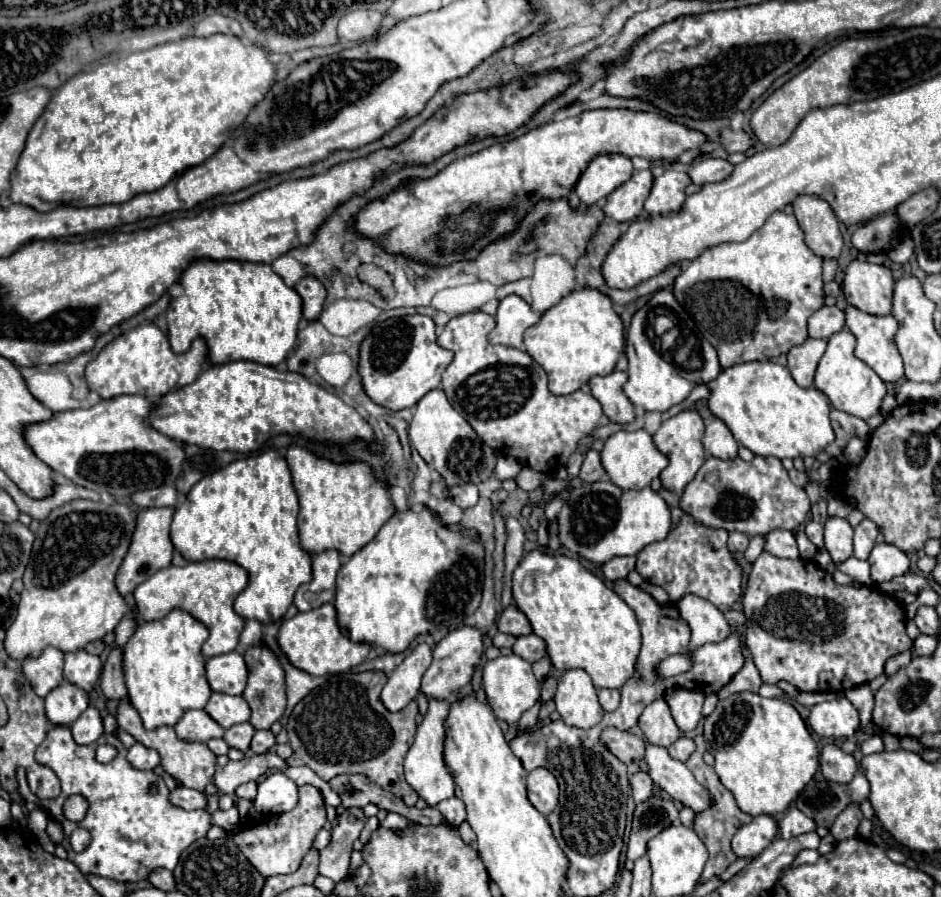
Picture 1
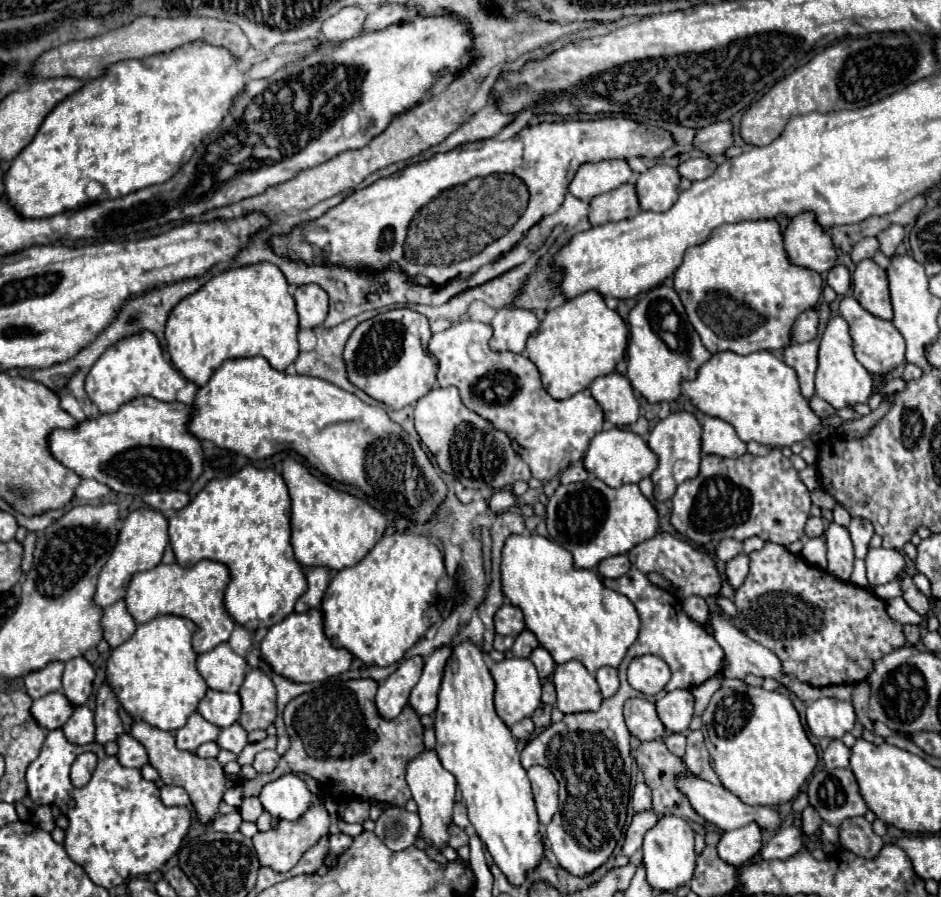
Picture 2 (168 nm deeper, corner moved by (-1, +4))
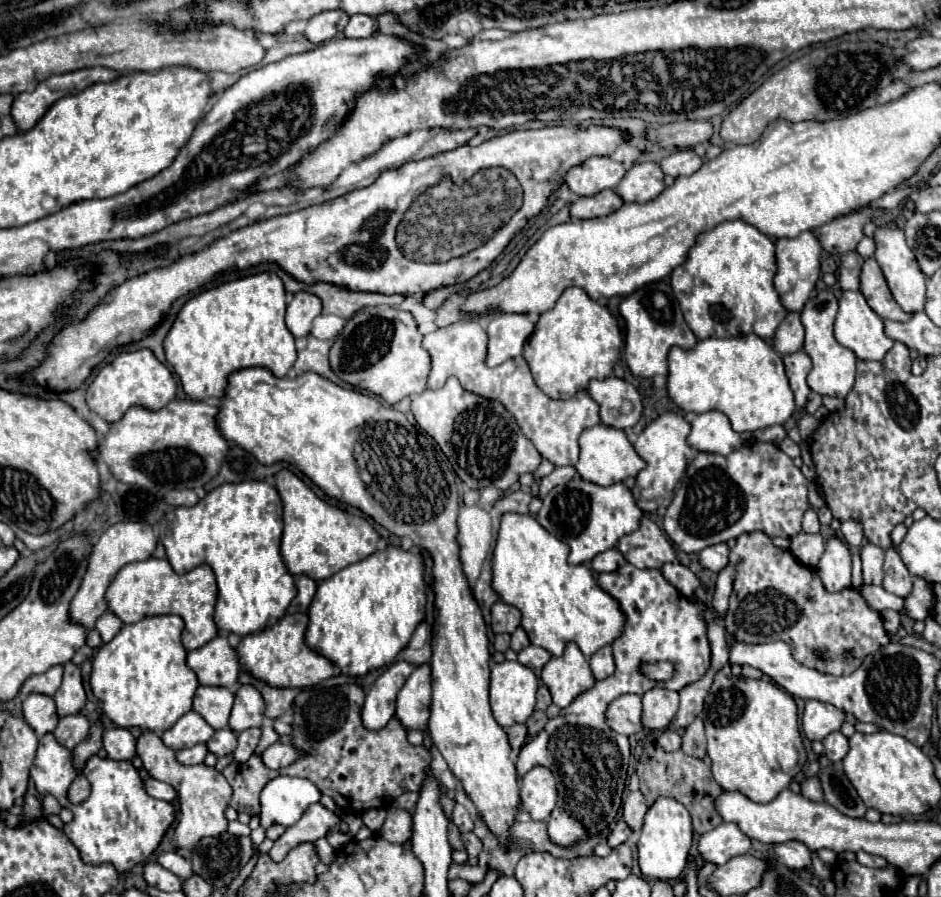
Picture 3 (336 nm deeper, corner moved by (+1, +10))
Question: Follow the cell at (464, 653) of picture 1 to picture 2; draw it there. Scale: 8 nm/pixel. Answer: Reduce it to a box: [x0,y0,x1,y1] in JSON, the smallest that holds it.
[408,647,450,717]

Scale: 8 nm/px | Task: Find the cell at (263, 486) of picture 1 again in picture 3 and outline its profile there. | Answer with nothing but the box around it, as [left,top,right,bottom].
[158,481,296,635]

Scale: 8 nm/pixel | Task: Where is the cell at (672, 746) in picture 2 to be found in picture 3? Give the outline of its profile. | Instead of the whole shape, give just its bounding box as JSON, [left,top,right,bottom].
[656,729,682,751]

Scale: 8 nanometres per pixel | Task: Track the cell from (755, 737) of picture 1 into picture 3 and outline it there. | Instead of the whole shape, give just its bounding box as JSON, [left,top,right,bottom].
[704,665,806,803]

